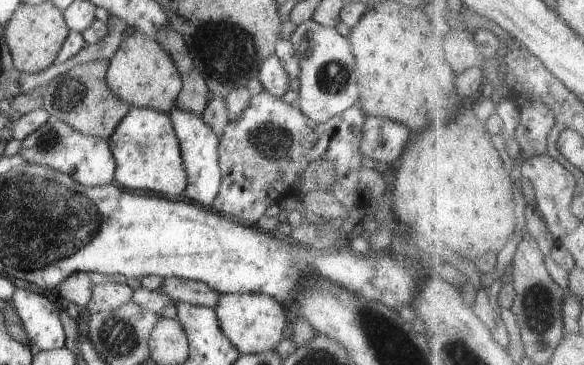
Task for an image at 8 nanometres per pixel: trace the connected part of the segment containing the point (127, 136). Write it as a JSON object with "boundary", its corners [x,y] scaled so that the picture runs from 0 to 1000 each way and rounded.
{"boundary":[[[224,293],[185,378],[197,436],[197,501],[217,521],[248,521],[291,545],[313,537],[320,515],[320,471],[293,321],[262,299]]]}

